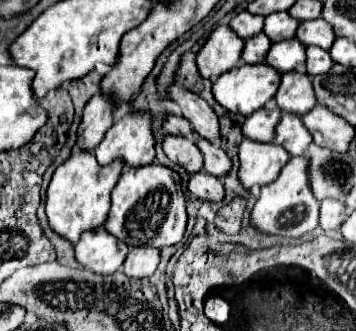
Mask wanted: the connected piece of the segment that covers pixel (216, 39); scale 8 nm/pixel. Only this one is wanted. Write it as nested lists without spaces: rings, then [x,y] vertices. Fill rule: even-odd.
[[[219,25],[197,55],[201,75],[205,79],[217,79],[225,71],[231,71],[231,67],[237,67],[241,63],[243,43],[229,25]]]

